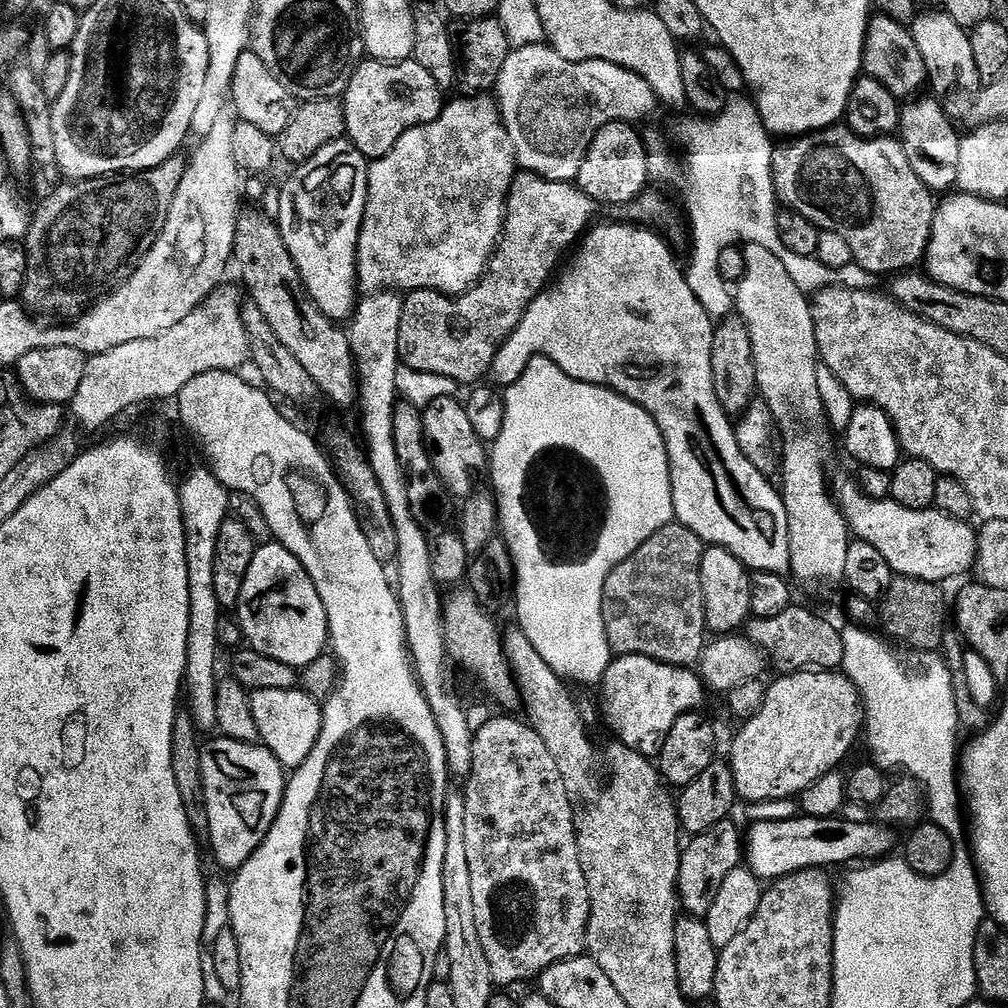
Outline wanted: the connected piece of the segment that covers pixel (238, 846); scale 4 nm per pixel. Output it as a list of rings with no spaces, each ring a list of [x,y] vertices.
[[[219,739],[210,741],[208,745],[205,743],[200,750],[202,786],[208,815],[206,839],[212,843],[212,852],[222,867],[238,870],[255,854],[278,818],[284,801],[286,769],[280,765],[279,758],[269,748],[259,743],[244,744],[242,741]]]

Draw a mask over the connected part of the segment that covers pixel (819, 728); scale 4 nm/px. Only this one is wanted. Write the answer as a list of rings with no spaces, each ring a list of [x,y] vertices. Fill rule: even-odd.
[[[805,670],[802,672],[789,672],[779,677],[781,680],[771,681],[768,684],[768,693],[766,694],[766,702],[762,702],[762,710],[758,710],[758,714],[754,714],[754,718],[743,721],[740,733],[736,736],[736,741],[732,744],[732,757],[730,763],[732,773],[736,782],[736,794],[741,801],[749,800],[752,804],[764,804],[767,800],[776,800],[772,802],[784,802],[780,800],[788,800],[791,796],[807,793],[812,785],[818,783],[827,772],[839,769],[840,763],[848,756],[848,751],[856,744],[856,739],[861,739],[862,729],[866,724],[865,708],[861,699],[861,692],[856,688],[854,682],[844,675],[840,670]]]

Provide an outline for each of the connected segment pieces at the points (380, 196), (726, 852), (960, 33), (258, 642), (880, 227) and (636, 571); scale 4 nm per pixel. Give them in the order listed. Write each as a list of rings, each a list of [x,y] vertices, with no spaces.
[[[476,94],[473,100],[456,100],[453,102],[445,103],[444,113],[437,118],[434,122],[429,124],[423,124],[417,128],[411,128],[406,130],[406,134],[402,134],[402,138],[398,138],[396,148],[390,150],[390,154],[373,159],[368,169],[368,213],[364,215],[364,229],[360,231],[360,250],[358,253],[358,280],[361,285],[368,284],[372,279],[377,276],[381,280],[381,285],[387,286],[392,290],[401,290],[400,288],[408,288],[407,290],[415,290],[417,288],[431,288],[433,292],[443,292],[445,295],[458,297],[461,293],[470,291],[473,287],[480,283],[484,279],[485,273],[489,270],[489,264],[492,263],[493,256],[498,252],[498,245],[501,241],[501,236],[504,235],[505,220],[508,214],[508,196],[512,189],[512,181],[516,178],[518,171],[518,149],[512,142],[512,135],[508,132],[508,127],[505,124],[504,117],[501,115],[500,105],[495,99],[489,98],[487,95]]]
[[[735,819],[723,820],[714,830],[706,830],[702,834],[691,837],[683,845],[680,854],[680,883],[678,900],[685,913],[697,918],[707,917],[725,884],[733,879],[735,870],[746,856],[746,840],[742,828],[735,824]]]
[[[940,12],[919,15],[910,28],[927,64],[932,87],[941,97],[954,92],[971,98],[977,97],[982,90],[982,77],[974,58],[971,35],[967,29],[958,26],[947,12]]]
[[[261,543],[257,547],[250,570],[246,570],[238,621],[245,641],[255,652],[303,670],[307,664],[314,662],[314,658],[325,655],[329,647],[328,612],[298,557],[283,544],[271,543]]]
[[[833,126],[815,133],[814,139],[800,138],[800,152],[808,152],[808,160],[804,160],[804,196],[820,208],[824,225],[830,224],[830,231],[841,232],[850,242],[852,259],[863,266],[865,273],[904,274],[925,259],[932,241],[938,200],[912,169],[903,140],[892,136],[860,136],[847,126]]]
[[[673,522],[658,530],[633,556],[627,556],[609,574],[606,591],[606,617],[608,639],[613,653],[620,656],[644,655],[660,663],[681,666],[696,666],[704,655],[708,619],[704,613],[702,590],[702,558],[705,541],[685,524]]]

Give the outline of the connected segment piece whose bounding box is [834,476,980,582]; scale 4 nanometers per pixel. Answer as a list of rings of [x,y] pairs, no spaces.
[[[848,476],[834,480],[834,499],[845,516],[851,535],[870,542],[874,550],[882,550],[882,558],[890,562],[897,577],[945,582],[964,576],[975,569],[980,551],[977,529],[966,520],[956,520],[935,507],[914,510],[891,498],[877,498]]]

